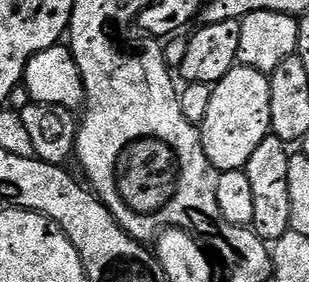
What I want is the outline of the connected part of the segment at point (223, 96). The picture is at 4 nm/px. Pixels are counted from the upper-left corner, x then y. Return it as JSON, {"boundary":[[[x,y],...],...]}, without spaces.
{"boundary":[[[233,66],[214,85],[206,118],[198,127],[206,158],[215,166],[217,173],[243,170],[250,162],[250,154],[254,154],[262,138],[272,131],[269,77],[253,68]]]}

